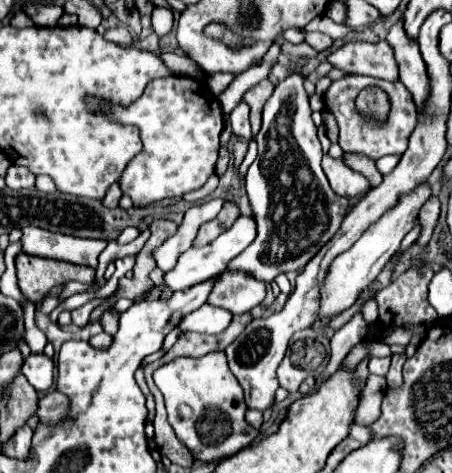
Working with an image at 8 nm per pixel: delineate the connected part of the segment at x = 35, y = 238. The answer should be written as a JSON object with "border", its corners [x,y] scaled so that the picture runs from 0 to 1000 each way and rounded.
{"border":[[[53,480],[49,488],[53,535],[102,548],[128,548],[164,560],[195,560],[208,569],[217,560],[217,539],[239,518],[239,510],[230,505],[177,505],[159,497],[97,488],[88,480]]]}

